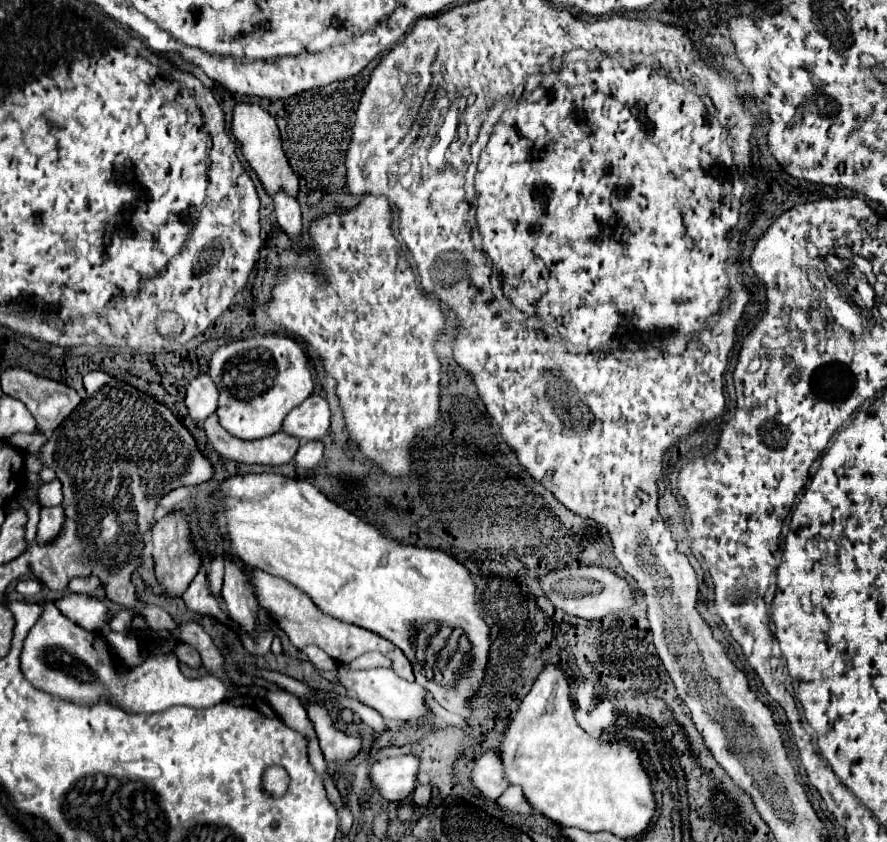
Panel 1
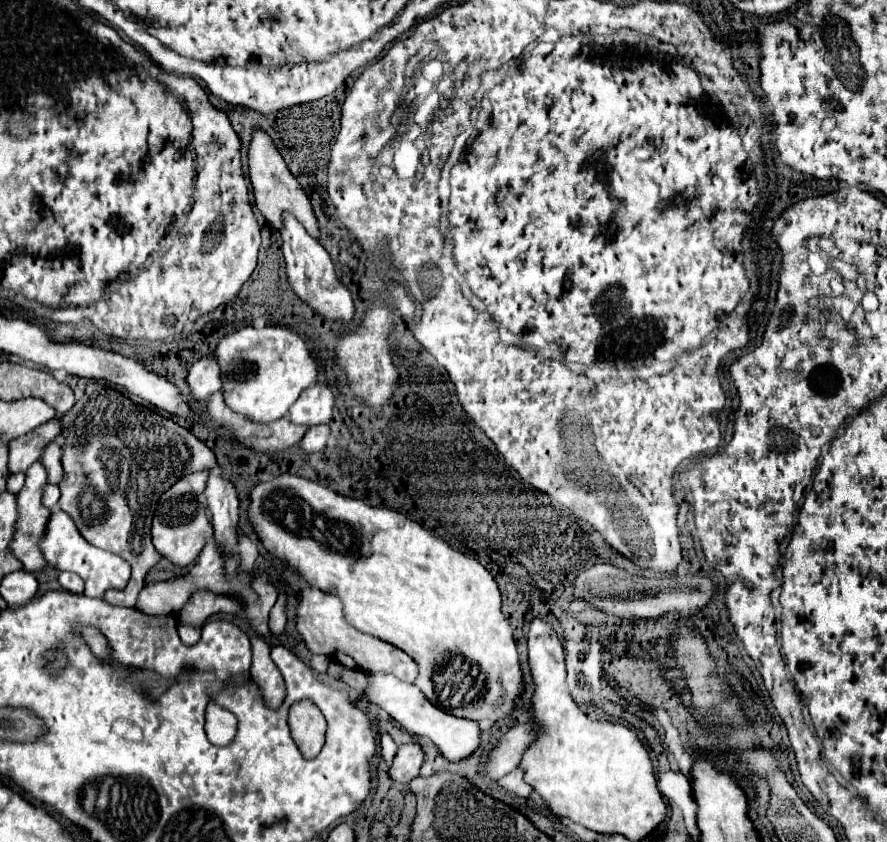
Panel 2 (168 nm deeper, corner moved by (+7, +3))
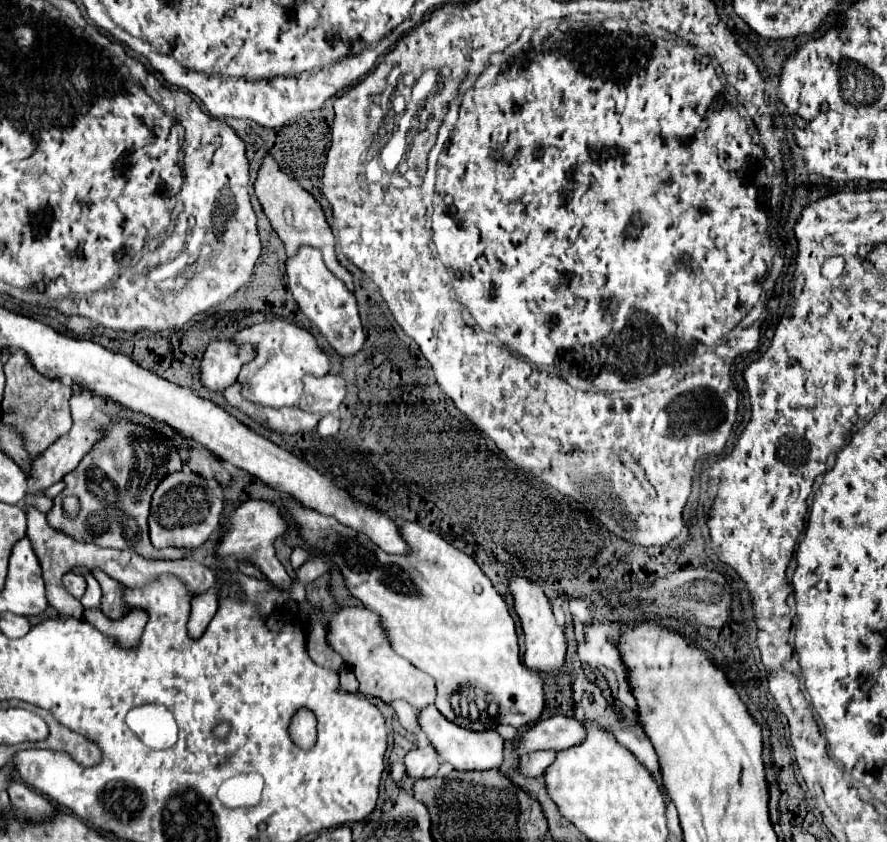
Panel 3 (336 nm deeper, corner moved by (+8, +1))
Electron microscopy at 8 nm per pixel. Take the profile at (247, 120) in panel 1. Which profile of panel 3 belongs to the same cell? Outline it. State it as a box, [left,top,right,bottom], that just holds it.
[255,155,353,293]

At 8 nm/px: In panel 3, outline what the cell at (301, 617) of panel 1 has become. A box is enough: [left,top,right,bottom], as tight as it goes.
[327,607,435,709]

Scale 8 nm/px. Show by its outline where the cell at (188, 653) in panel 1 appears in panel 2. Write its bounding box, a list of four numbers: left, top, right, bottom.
[178,627,200,645]

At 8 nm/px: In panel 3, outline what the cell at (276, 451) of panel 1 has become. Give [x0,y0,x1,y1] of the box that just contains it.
[223,383,321,433]

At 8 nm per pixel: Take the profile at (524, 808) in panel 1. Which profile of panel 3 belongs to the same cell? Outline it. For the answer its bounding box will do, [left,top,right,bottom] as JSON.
[521,751,557,777]

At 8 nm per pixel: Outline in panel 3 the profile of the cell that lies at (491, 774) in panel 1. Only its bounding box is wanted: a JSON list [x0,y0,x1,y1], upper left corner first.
[517,715,585,753]

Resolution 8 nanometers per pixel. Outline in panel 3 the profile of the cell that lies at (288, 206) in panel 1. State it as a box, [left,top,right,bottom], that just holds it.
[287,247,363,357]

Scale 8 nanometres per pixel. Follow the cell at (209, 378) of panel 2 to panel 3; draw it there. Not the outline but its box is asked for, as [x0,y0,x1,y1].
[201,341,255,391]

